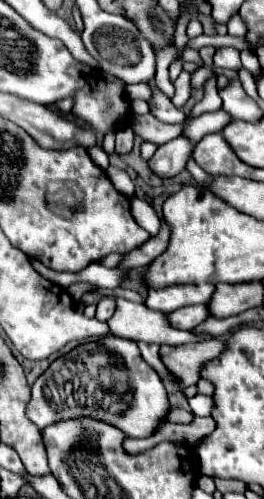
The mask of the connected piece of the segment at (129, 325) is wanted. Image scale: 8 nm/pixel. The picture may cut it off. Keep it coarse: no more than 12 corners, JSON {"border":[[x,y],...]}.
{"border":[[116,297],[117,337],[183,345],[209,339],[169,327],[163,313]]}

